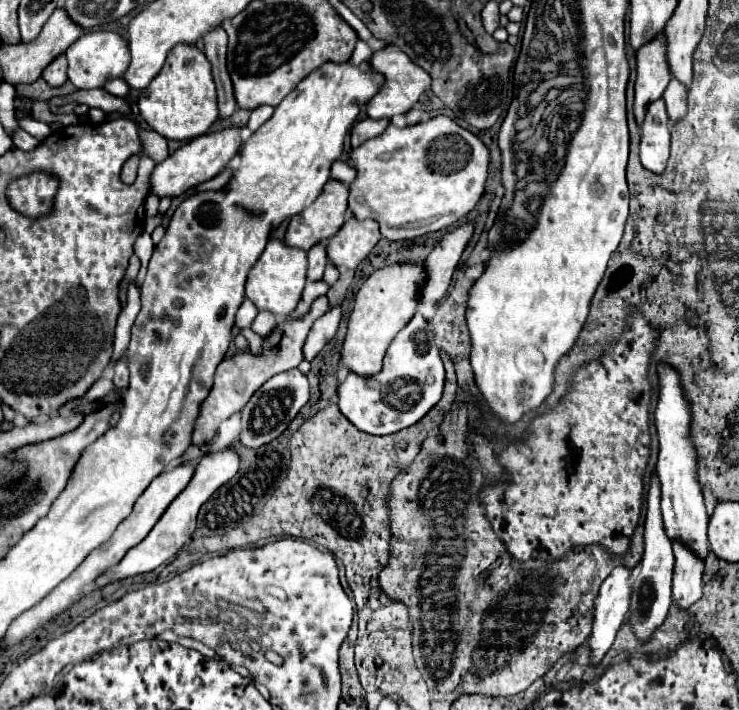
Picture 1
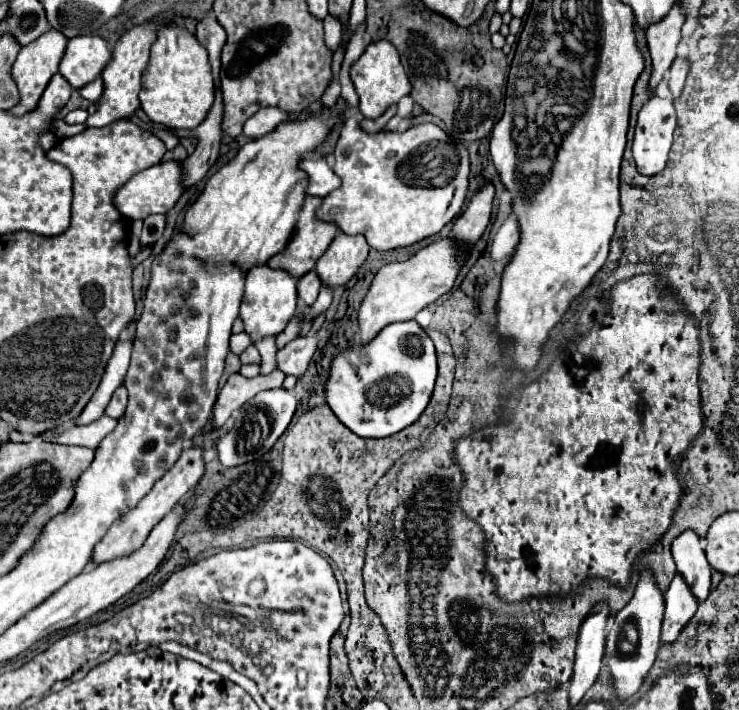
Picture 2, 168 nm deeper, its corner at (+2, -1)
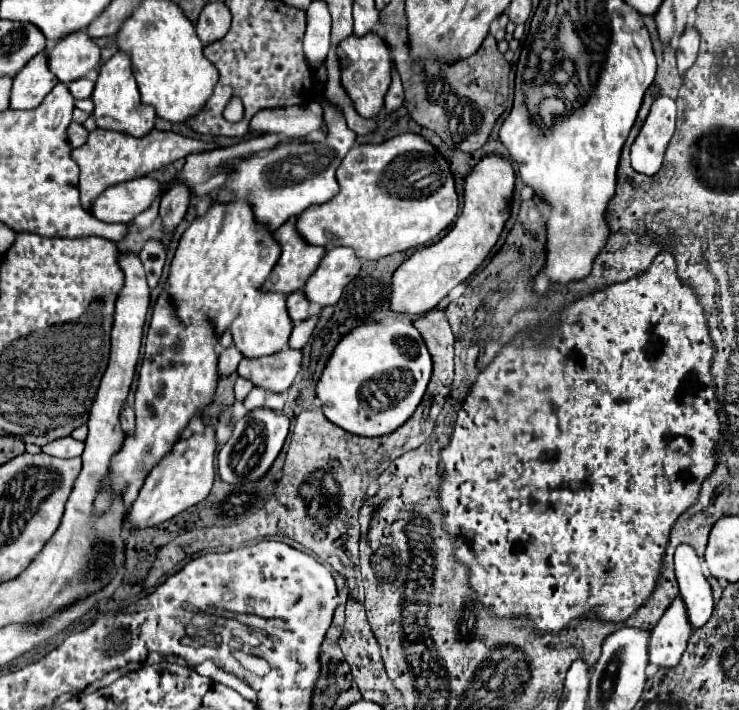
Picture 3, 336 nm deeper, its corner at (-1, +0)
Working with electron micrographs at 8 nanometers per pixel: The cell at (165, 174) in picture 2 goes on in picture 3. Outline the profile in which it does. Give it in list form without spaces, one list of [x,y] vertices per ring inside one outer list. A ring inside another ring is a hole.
[[[135,178],[107,188],[89,208],[89,214],[101,222],[131,222],[147,210],[159,196],[161,184],[153,178]]]

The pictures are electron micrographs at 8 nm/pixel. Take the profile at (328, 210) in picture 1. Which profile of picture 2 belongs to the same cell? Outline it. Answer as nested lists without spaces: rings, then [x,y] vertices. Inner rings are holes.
[[[306,197],[290,243],[282,253],[276,253],[276,257],[268,261],[270,267],[286,269],[296,277],[314,269],[318,257],[328,249],[336,235],[336,225],[316,217],[320,201],[322,197]]]

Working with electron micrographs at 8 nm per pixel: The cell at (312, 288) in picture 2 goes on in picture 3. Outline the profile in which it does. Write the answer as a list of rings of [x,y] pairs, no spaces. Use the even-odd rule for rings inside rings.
[[[303,292],[289,294],[289,298],[287,298],[287,314],[291,316],[293,324],[307,320],[309,308],[311,308],[311,304],[307,304],[307,298],[303,296]]]

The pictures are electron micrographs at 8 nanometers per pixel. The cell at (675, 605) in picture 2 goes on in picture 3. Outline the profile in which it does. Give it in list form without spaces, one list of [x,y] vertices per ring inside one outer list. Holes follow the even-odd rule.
[[[681,598],[667,608],[659,624],[651,632],[649,640],[649,662],[661,668],[673,668],[679,664],[687,640],[691,636],[691,626],[687,624],[685,604]]]

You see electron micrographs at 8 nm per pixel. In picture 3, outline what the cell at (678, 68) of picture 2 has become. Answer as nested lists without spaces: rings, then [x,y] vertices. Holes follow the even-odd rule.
[[[685,26],[677,46],[677,66],[681,74],[685,74],[687,68],[695,64],[697,52],[699,52],[699,32],[693,26]]]

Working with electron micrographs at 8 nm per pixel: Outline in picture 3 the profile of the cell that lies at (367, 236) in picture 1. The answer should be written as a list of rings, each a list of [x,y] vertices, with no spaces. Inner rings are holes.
[[[339,246],[329,248],[319,264],[319,268],[309,276],[303,294],[309,302],[319,304],[321,308],[337,304],[343,294],[343,288],[359,274],[359,258],[355,250]]]

